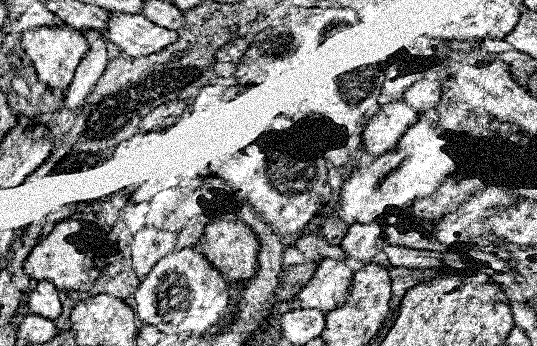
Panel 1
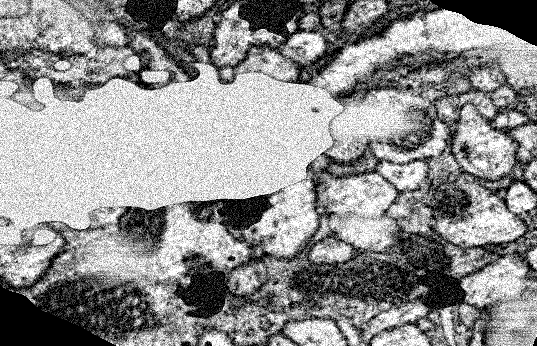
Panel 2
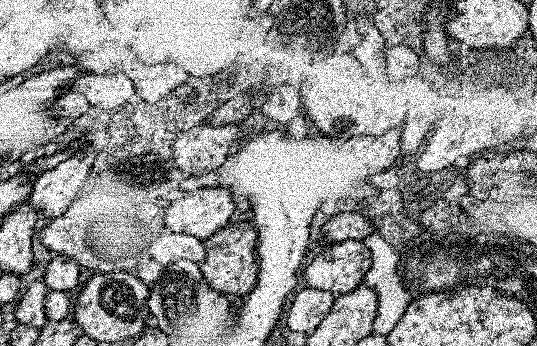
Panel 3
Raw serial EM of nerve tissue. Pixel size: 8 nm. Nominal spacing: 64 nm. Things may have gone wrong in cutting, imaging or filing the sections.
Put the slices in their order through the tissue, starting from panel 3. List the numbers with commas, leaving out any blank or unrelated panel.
3, 2, 1

